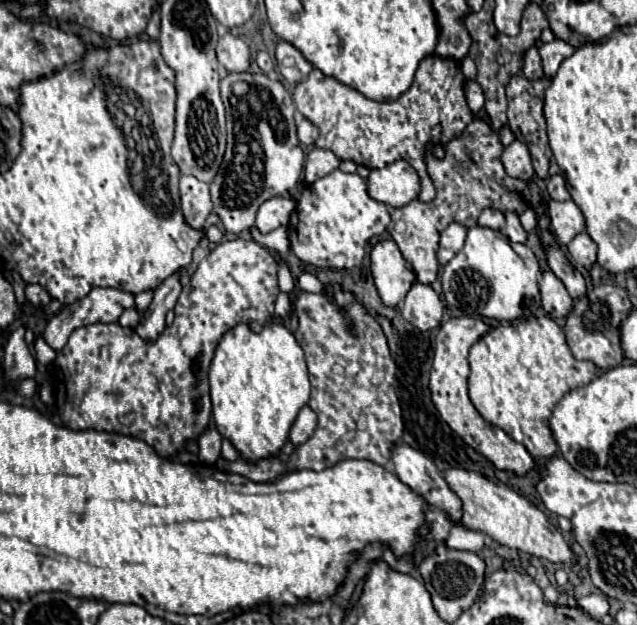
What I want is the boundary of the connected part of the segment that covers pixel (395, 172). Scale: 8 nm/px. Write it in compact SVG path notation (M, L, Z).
M396 160L382 170L370 170L368 194L376 202L400 208L418 198L420 180L406 160Z

